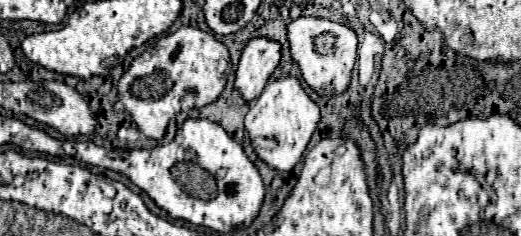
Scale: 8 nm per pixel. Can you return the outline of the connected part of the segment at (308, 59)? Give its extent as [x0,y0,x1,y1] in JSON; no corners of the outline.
[287,16,357,96]

